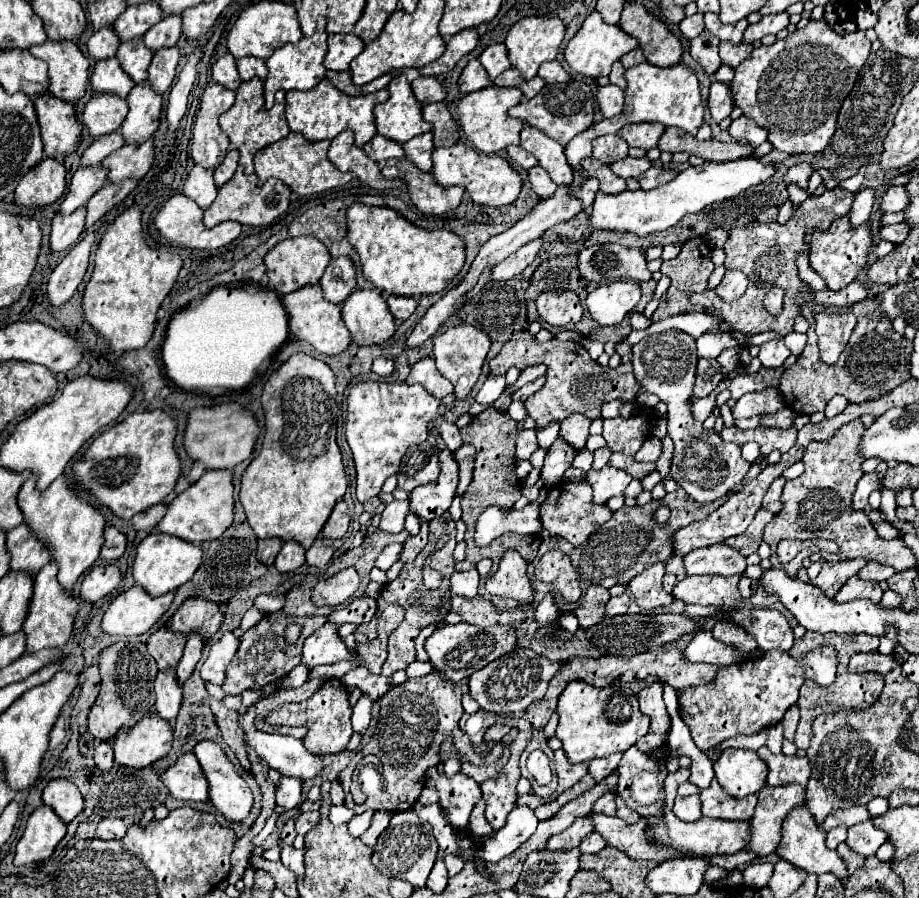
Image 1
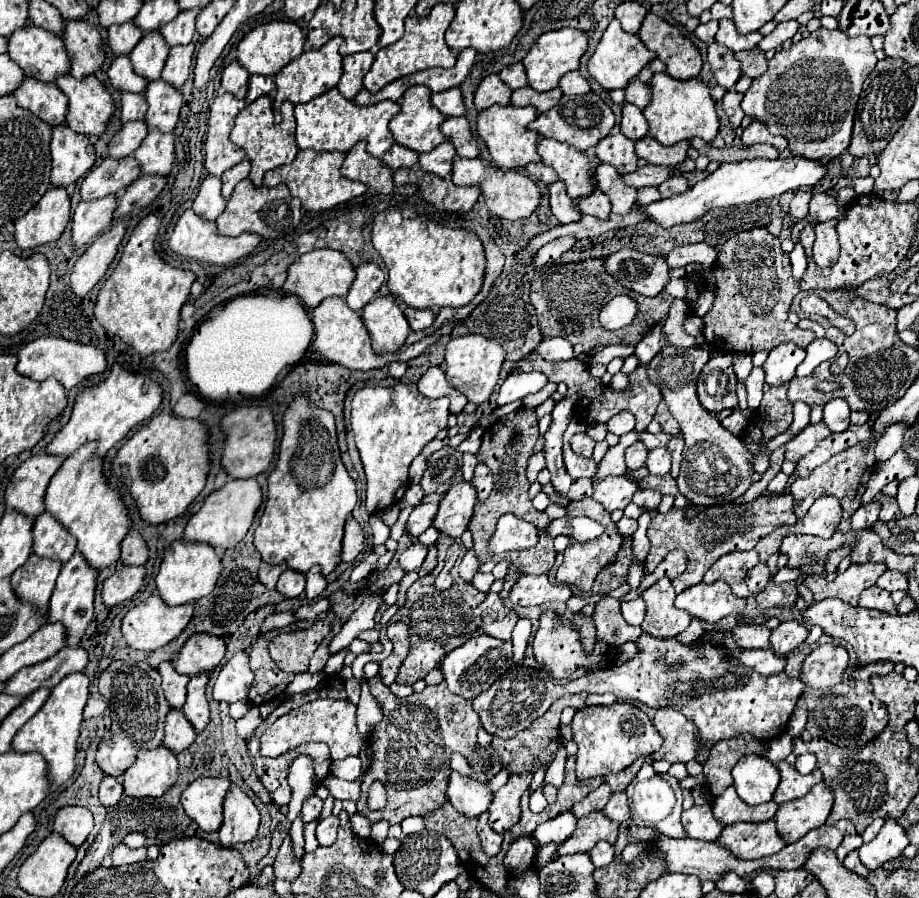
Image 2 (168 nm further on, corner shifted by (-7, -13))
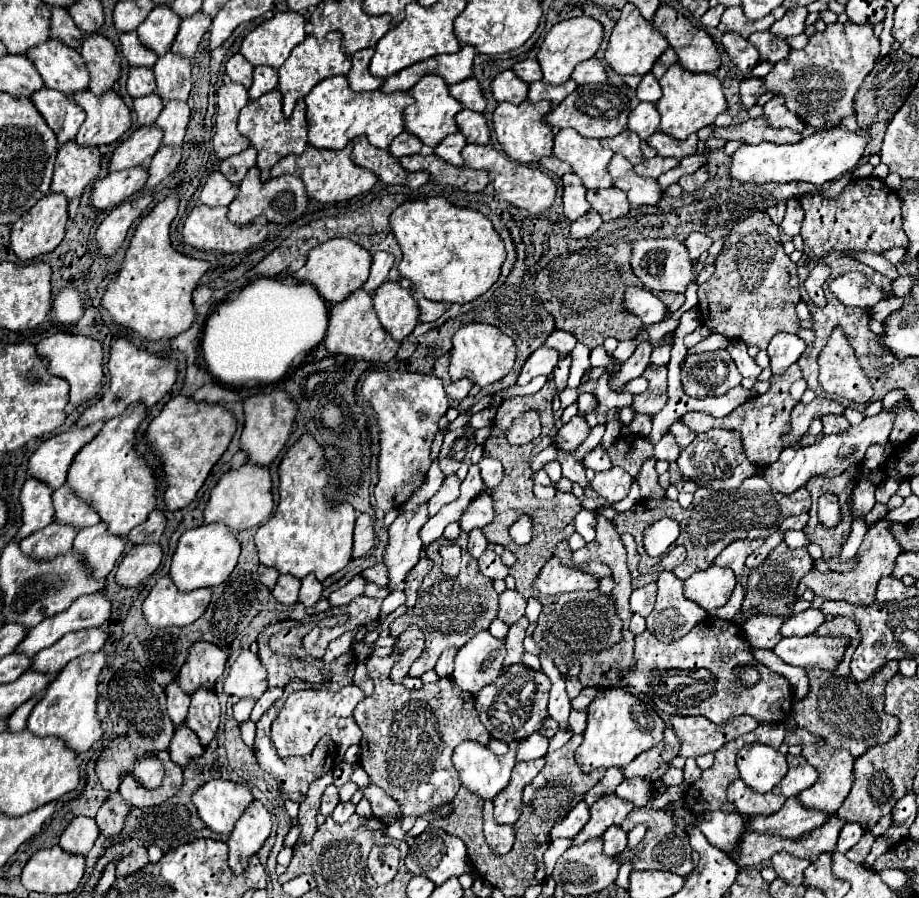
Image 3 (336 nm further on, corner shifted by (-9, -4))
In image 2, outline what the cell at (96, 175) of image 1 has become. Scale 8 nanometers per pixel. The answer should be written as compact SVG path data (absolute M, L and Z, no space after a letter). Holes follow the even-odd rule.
M125 157L123 161L105 159L99 167L91 169L81 183L81 199L95 201L107 195L115 195L123 191L131 181L139 177L139 169L135 169L135 161Z

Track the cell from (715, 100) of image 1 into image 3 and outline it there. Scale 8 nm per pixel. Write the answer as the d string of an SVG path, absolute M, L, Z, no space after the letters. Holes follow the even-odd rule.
M747 78L741 82L741 100L743 100L745 108L755 106L755 102L759 100L761 94L765 94L761 78Z

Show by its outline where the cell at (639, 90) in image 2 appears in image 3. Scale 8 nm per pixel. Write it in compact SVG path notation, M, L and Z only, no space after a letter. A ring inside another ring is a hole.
M645 74L639 88L637 88L637 98L641 102L657 102L661 98L661 86L653 74Z

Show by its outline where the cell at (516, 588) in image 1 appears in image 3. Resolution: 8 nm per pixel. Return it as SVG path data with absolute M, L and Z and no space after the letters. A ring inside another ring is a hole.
M555 556L543 566L543 570L535 582L535 588L541 594L595 590L597 586L599 586L599 580L595 580L591 574L587 574L579 568L563 566L559 562L559 558L555 558Z

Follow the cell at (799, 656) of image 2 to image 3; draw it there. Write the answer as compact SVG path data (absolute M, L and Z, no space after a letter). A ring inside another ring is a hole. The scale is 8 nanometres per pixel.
M833 618L825 622L817 632L817 636L849 636L849 652L845 652L845 660L839 664L837 672L821 672L817 668L807 668L809 674L809 694L803 700L793 702L791 716L797 720L797 724L813 732L815 736L823 738L829 746L835 748L849 748L855 758L863 756L869 748L879 746L889 742L897 732L899 732L899 720L895 716L887 716L883 712L883 702L885 702L885 684L899 672L897 662L885 664L879 672L869 676L863 682L857 682L851 674L851 656L855 648L861 642L861 634L857 624L849 618Z

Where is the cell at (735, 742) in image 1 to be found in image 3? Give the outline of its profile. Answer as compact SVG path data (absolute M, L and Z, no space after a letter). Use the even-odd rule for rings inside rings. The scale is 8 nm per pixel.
M789 798L783 808L771 816L757 816L747 822L747 828L761 834L775 834L775 836L801 836L811 832L813 828L823 826L831 814L821 812L817 808L805 808L799 798Z

